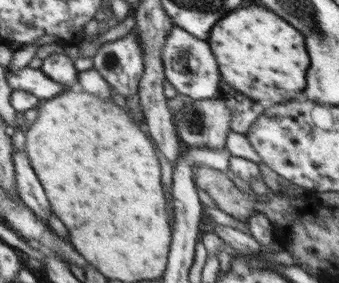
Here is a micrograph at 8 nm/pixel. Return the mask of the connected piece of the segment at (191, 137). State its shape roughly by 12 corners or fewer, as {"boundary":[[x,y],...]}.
{"boundary":[[221,96],[194,99],[174,112],[188,147],[222,149],[232,110]]}

